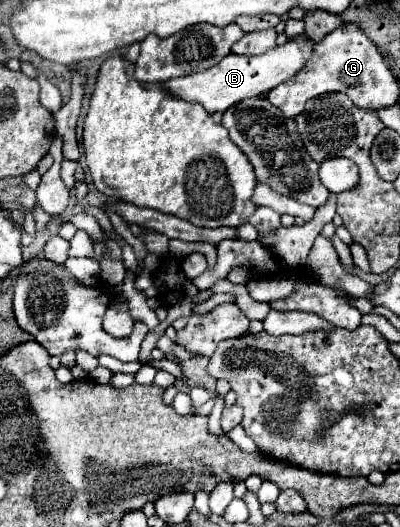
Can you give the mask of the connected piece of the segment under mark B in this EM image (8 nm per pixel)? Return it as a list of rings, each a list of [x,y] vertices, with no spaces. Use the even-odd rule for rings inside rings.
[[[298,37],[298,39],[288,39],[286,45],[280,47],[276,45],[274,49],[270,49],[270,53],[264,53],[262,57],[238,57],[232,53],[212,69],[162,83],[162,89],[188,103],[200,103],[210,115],[216,111],[224,113],[234,103],[248,97],[258,97],[260,93],[266,93],[278,87],[280,83],[288,81],[290,77],[294,77],[302,69],[302,65],[306,65],[312,51],[314,51],[314,41],[308,37]]]

